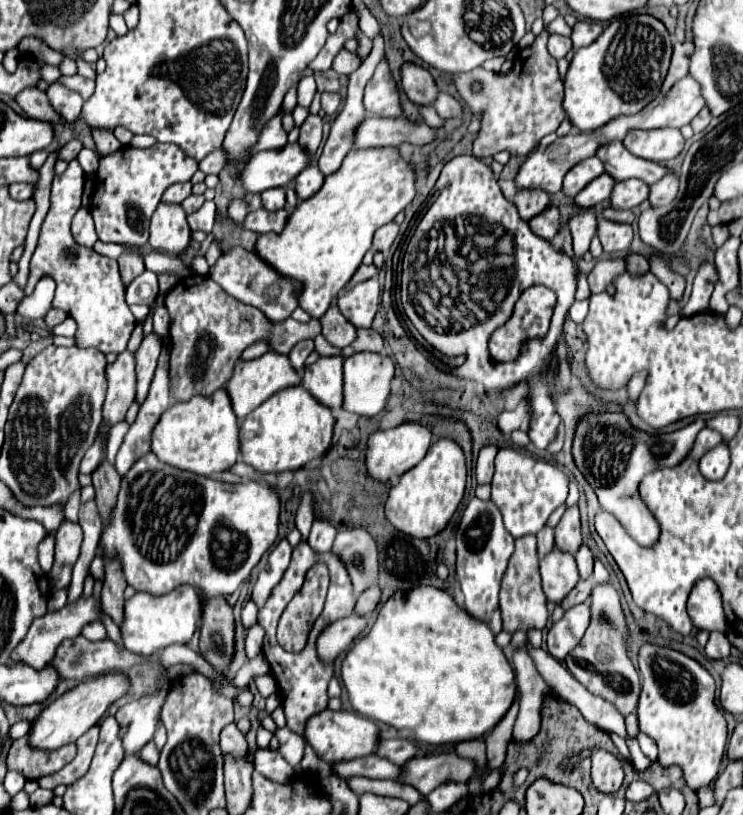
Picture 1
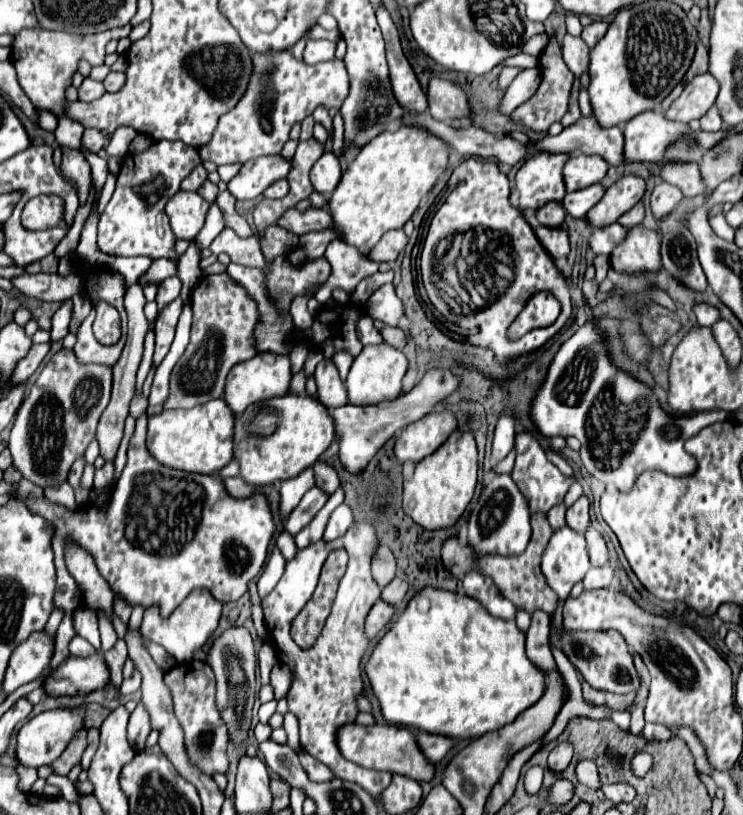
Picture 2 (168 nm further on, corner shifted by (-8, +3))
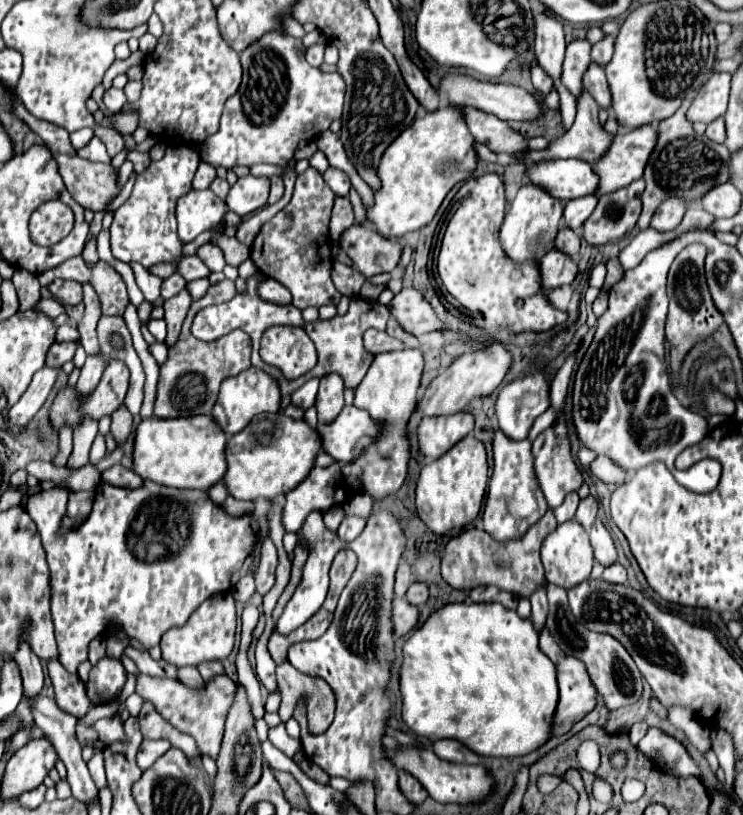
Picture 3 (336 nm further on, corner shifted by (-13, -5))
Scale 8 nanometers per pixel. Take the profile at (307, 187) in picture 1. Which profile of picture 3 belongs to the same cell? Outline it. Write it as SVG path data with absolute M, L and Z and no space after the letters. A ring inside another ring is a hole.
M329 167L329 169L323 173L323 179L325 179L325 183L331 187L331 191L333 191L335 195L347 197L347 193L349 193L349 189L351 189L351 183L349 183L349 177L347 177L343 171L339 171L339 169L335 169L335 167Z

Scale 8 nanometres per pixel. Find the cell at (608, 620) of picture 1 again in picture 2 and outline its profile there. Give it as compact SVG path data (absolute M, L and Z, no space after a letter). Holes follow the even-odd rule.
M560 627L556 633L552 633L550 643L570 659L570 663L594 689L620 693L620 695L638 691L640 677L636 675L628 645L618 631L564 631Z

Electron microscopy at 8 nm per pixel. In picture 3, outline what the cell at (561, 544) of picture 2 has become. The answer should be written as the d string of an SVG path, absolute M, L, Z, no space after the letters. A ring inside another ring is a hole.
M567 521L567 523L559 525L543 541L541 561L545 567L545 577L553 585L559 585L563 589L573 589L575 585L587 581L591 575L591 567L593 567L593 551L591 551L589 539L587 539L587 531L583 527L579 527L577 521Z

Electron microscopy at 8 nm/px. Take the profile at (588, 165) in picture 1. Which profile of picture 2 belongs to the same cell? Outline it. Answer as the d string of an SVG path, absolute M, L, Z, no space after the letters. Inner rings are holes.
M572 155L562 171L566 191L578 191L600 183L608 171L608 163L598 155Z

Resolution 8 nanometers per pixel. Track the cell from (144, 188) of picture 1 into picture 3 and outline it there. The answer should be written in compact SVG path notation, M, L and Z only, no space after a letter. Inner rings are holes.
M169 145L161 161L153 161L145 171L137 175L135 187L129 199L115 211L111 223L111 253L123 263L141 263L145 269L157 263L175 263L177 273L185 281L209 277L207 265L197 255L181 255L181 241L177 237L175 203L179 197L191 191L193 175L201 159L195 147Z

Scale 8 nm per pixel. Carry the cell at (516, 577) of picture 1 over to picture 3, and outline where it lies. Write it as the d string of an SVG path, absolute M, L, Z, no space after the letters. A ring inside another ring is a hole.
M547 511L529 531L523 535L523 539L513 543L495 543L485 531L481 529L469 529L461 535L453 537L441 555L441 575L443 579L459 591L471 591L473 587L481 585L495 585L503 591L515 593L521 599L529 599L539 587L547 585L547 579L543 575L541 565L541 543L543 539L555 531L557 521L553 511Z

